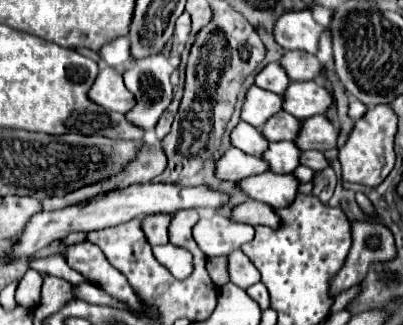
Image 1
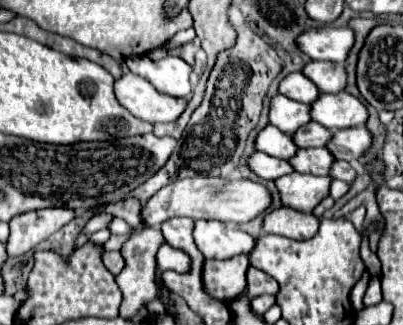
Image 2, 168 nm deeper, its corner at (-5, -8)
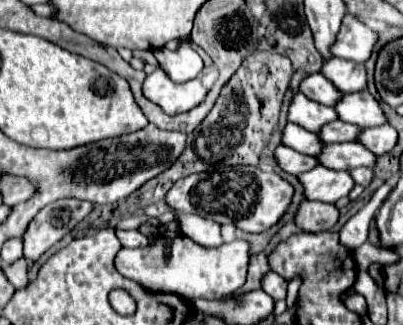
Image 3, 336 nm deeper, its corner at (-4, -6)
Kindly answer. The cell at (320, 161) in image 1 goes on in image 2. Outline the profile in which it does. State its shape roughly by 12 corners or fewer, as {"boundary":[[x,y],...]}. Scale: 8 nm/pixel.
{"boundary":[[344,160],[334,162],[330,176],[352,184],[356,170]]}

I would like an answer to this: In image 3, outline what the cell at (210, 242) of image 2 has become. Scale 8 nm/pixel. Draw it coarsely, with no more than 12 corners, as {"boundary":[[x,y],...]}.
{"boundary":[[179,214],[181,232],[199,246],[223,244],[221,226],[197,214]]}

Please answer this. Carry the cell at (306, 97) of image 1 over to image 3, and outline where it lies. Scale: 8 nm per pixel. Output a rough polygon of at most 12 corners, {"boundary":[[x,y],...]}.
{"boundary":[[367,90],[343,94],[339,120],[361,128],[385,124]]}

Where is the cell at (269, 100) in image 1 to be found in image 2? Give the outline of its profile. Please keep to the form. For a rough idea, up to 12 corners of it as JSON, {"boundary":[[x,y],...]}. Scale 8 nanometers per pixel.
{"boundary":[[284,94],[272,98],[270,124],[296,132],[308,124],[310,104]]}

